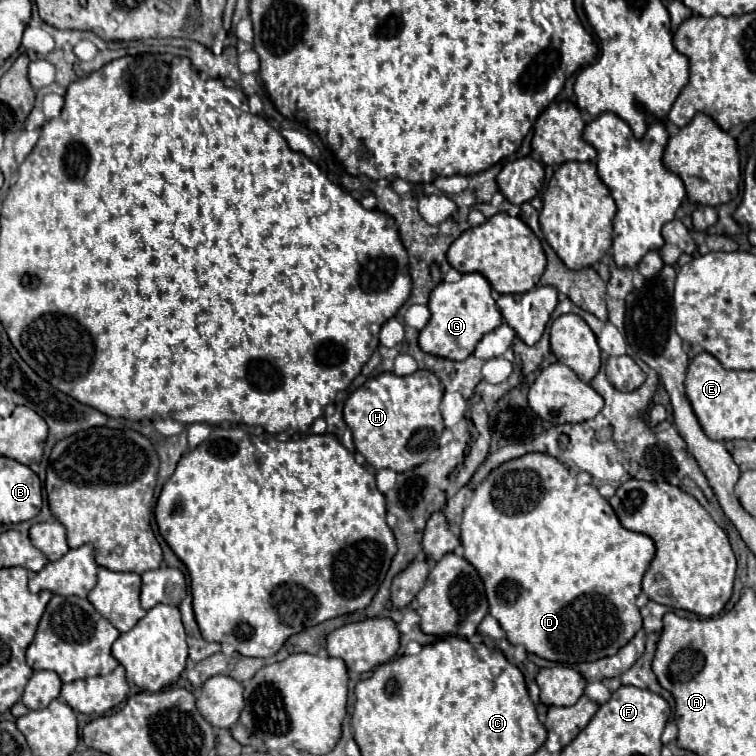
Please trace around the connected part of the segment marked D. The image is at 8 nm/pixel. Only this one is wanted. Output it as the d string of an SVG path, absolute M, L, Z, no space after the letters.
M527 453L519 459L507 461L501 467L497 467L495 471L491 471L489 477L481 485L475 487L475 493L463 511L463 521L459 527L461 527L459 539L461 539L461 545L465 547L465 559L481 575L481 579L485 583L487 601L489 601L489 613L499 621L499 625L503 627L507 641L511 645L523 645L529 653L535 653L549 661L575 665L581 661L595 661L601 657L615 655L641 629L641 615L635 605L635 599L641 593L643 573L655 555L655 543L651 537L647 537L643 533L625 529L619 523L619 519L617 519L615 511L611 509L611 505L607 503L607 499L597 491L597 487L593 487L591 483L579 485L577 477L555 457L543 455L543 453Z

